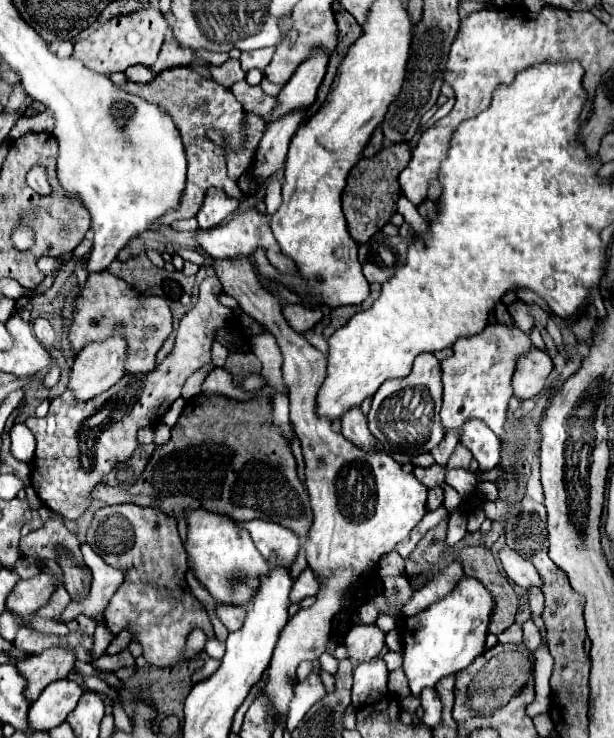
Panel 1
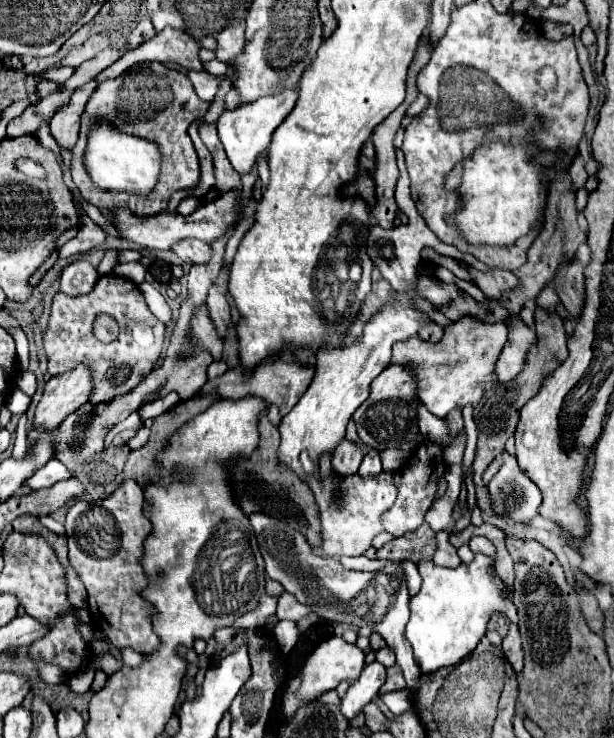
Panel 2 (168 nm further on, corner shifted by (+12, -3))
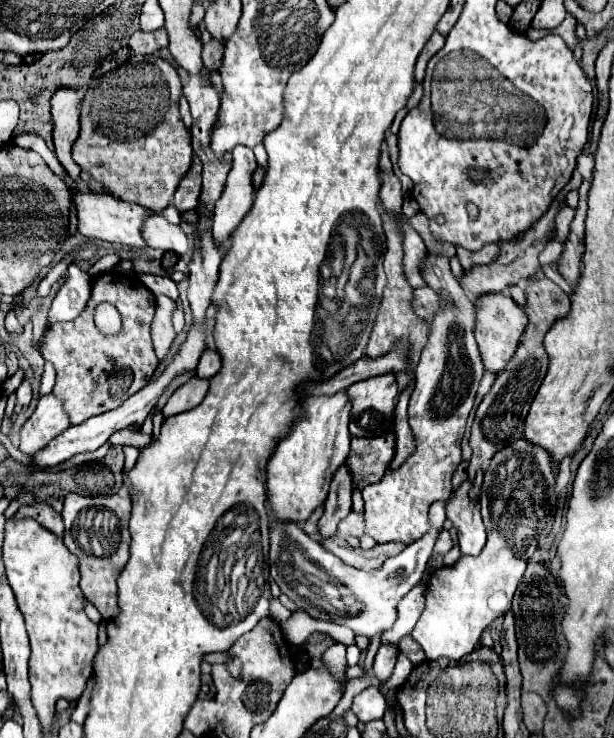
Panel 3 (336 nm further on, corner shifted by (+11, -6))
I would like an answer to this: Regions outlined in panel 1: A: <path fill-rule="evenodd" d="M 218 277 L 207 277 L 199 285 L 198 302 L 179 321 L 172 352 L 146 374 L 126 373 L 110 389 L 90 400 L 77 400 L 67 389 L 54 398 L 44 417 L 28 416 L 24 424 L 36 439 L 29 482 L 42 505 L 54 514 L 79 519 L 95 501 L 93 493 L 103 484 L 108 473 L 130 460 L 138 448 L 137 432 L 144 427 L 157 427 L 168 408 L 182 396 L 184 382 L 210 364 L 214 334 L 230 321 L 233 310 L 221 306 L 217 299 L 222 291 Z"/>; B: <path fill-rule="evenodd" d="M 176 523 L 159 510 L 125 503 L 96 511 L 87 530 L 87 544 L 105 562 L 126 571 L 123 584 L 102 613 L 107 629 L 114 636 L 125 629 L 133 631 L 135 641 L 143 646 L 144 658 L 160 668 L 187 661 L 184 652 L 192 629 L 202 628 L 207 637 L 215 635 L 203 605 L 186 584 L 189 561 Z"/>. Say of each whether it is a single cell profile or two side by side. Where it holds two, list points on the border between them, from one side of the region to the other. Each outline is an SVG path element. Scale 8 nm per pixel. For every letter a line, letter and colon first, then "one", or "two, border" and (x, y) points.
A: one
B: one

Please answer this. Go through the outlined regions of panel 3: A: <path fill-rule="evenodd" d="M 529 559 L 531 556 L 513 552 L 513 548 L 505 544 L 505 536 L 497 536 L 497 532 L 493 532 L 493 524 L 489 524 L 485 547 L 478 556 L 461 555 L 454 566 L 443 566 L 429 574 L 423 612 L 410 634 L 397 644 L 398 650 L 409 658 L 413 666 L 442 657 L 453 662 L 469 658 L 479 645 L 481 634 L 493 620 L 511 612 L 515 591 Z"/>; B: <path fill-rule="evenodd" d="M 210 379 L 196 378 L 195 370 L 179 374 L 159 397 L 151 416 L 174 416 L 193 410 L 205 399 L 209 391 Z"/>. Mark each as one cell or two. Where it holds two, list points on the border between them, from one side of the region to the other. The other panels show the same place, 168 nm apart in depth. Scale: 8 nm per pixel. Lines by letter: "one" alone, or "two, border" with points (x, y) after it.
A: two, border (410, 634), (424, 653), (426, 659)
B: two, border (194, 376), (183, 383), (166, 400), (159, 411), (160, 413)

